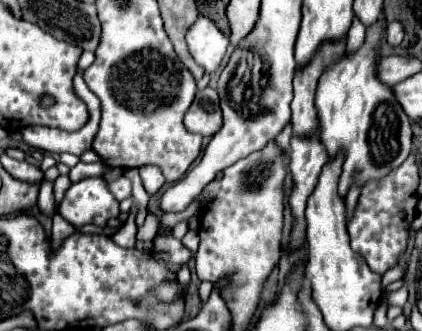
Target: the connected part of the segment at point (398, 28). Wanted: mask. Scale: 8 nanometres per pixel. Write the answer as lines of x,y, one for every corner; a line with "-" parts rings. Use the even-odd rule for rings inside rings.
400,21
388,23
388,29
386,29
386,41
388,41
392,47
396,47
396,45
402,43
402,39
404,39
404,27
402,27
402,23
400,23

